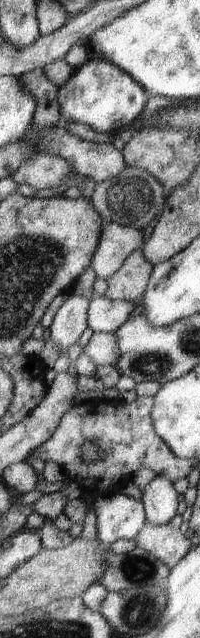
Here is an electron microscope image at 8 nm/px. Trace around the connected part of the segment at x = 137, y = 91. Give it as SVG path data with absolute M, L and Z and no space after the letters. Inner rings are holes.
M94 55L59 91L60 111L65 122L71 119L88 125L94 131L111 134L120 126L137 121L148 97L147 91L125 71Z

